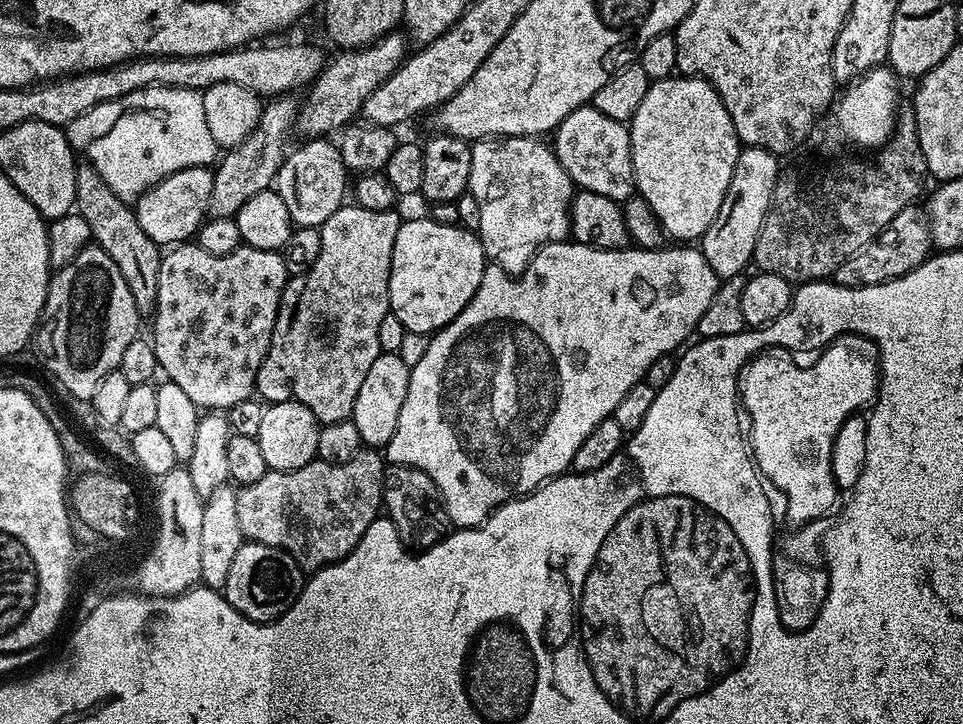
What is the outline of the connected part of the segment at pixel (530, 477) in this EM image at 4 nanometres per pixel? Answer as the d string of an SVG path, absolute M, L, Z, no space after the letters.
M561 242L559 244L545 244L535 249L536 257L528 264L528 269L521 274L517 280L511 280L502 269L499 263L492 262L485 267L482 274L482 282L478 286L478 290L474 294L474 298L470 298L470 302L462 310L462 314L458 314L458 318L454 318L446 327L440 329L431 337L426 354L419 359L418 364L411 367L409 374L409 389L406 393L406 400L402 404L402 414L398 414L398 426L394 430L394 438L390 438L390 442L386 446L386 460L389 465L406 464L409 468L417 468L422 470L434 482L434 486L438 486L440 491L440 499L444 502L444 508L448 512L448 517L452 519L453 525L457 529L476 528L484 523L488 515L495 508L499 508L508 500L515 500L521 496L527 496L530 492L535 492L541 484L567 473L572 466L572 459L578 450L578 446L582 446L582 442L586 442L586 434L590 434L590 430L594 430L594 426L598 426L598 422L609 419L615 413L618 402L622 402L622 398L626 398L630 386L641 383L647 377L650 366L654 366L654 362L660 356L667 356L675 353L675 348L679 349L685 343L684 339L688 335L693 335L698 326L698 318L702 318L702 314L710 307L710 302L714 298L714 294L720 289L722 283L721 277L714 274L714 270L710 270L710 262L706 262L704 253L696 246L672 246L676 248L668 248L669 246L661 246L658 248L637 248L629 246L627 248L611 248L610 250L602 250L601 248L591 248L585 244L575 242Z

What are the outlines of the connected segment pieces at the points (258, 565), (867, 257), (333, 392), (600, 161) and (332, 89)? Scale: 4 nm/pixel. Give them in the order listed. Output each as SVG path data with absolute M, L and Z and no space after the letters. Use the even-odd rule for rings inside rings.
M250 540L238 546L238 554L234 554L222 595L226 602L230 602L230 606L234 606L234 610L238 610L238 614L259 624L268 624L292 607L304 589L305 579L305 569L299 568L290 554Z
M909 206L892 220L884 231L874 237L858 254L846 258L834 274L835 283L859 288L866 284L881 284L884 280L897 280L914 270L928 259L933 251L932 225L923 207Z
M348 202L345 203L343 208L334 210L334 214L330 214L330 218L326 218L326 222L320 225L322 254L318 254L318 262L314 262L314 266L310 266L310 270L306 270L306 274L291 277L284 288L284 293L280 299L278 318L274 322L274 330L270 338L268 353L258 370L256 390L262 393L267 402L280 404L284 400L291 400L294 397L299 404L306 406L316 415L316 419L320 421L321 425L338 422L339 420L347 420L351 417L354 410L354 398L358 398L358 392L362 387L362 382L366 379L366 374L370 371L370 366L373 365L374 360L381 354L380 343L378 342L378 326L382 322L382 318L386 318L390 314L388 307L390 266L392 265L394 238L398 238L398 230L401 223L402 216L399 216L396 210L386 212L382 210L366 210L355 202Z
M585 106L574 110L556 127L554 151L562 170L570 174L577 189L602 194L606 198L623 202L636 192L636 179L630 150L629 125L615 120L602 110Z
M393 30L364 48L337 51L337 56L325 63L307 93L308 101L298 108L298 128L305 132L305 137L327 137L332 134L328 132L343 129L361 115L366 98L370 98L384 80L389 80L409 55L409 41L406 36L404 41L403 35L403 31Z

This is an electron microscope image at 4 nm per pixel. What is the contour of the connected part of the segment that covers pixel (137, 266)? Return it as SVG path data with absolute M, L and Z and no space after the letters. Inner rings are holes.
M84 162L76 170L76 207L75 211L86 218L92 231L92 240L114 258L118 270L122 270L122 278L126 278L126 286L130 286L130 294L134 294L134 306L141 317L151 317L156 310L158 298L158 270L160 269L161 245L155 244L138 226L133 205L127 200L118 198L106 182L102 182L102 174L94 170L91 164Z

